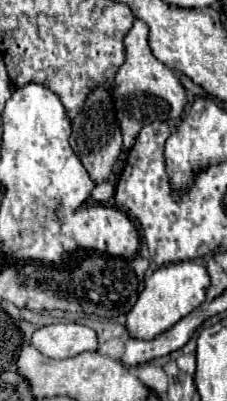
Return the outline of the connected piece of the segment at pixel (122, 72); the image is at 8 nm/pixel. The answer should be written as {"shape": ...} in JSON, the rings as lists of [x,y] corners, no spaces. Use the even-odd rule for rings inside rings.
{"shape":[[[137,18],[133,22],[133,28],[129,30],[129,34],[125,34],[125,38],[123,38],[125,62],[113,78],[111,94],[115,98],[113,100],[115,114],[117,114],[117,122],[121,126],[123,146],[127,150],[133,146],[133,142],[143,126],[147,126],[149,122],[157,122],[157,120],[177,122],[187,106],[185,88],[181,86],[175,72],[169,70],[163,62],[159,62],[153,56],[153,52],[149,50],[149,44],[147,44],[147,34],[149,34],[149,28],[145,26],[145,22],[141,22]]]}

